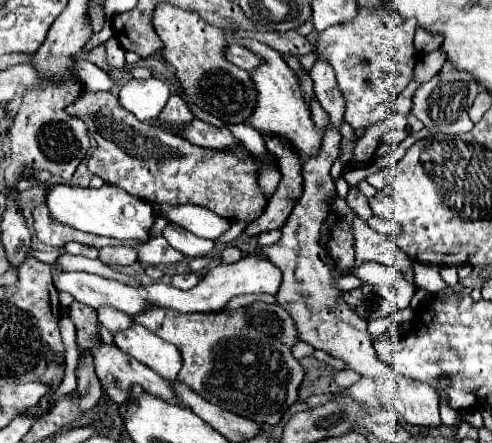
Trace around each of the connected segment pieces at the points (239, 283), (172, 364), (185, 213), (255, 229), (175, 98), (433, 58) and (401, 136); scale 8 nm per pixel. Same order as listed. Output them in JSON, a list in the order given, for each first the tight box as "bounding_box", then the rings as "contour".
[{"bounding_box":[52,255,282,319],"contour":[[[246,255],[238,263],[218,265],[214,269],[210,269],[196,287],[186,289],[186,291],[176,289],[172,285],[164,285],[164,283],[154,283],[154,285],[144,287],[144,285],[128,285],[128,283],[122,283],[116,279],[106,279],[102,275],[86,273],[86,271],[60,271],[58,267],[54,269],[54,263],[52,263],[52,281],[58,291],[70,293],[76,301],[80,301],[92,309],[110,307],[110,309],[122,311],[130,319],[134,319],[148,307],[172,309],[178,313],[214,313],[214,311],[220,311],[236,295],[244,295],[244,293],[276,295],[278,287],[282,283],[282,273],[274,263],[254,257],[254,255]]]},{"bounding_box":[114,323,182,381],"contour":[[[132,323],[126,331],[116,333],[114,343],[124,353],[148,365],[152,371],[156,371],[166,381],[174,381],[178,371],[182,369],[180,351],[172,343],[160,339],[158,335],[154,335],[152,331],[148,331],[146,327],[138,323]]]},{"bounding_box":[156,205,232,239],"contour":[[[156,205],[156,217],[166,219],[168,223],[176,223],[198,237],[204,239],[218,239],[224,231],[230,229],[232,221],[216,215],[214,211],[198,205]]]},{"bounding_box":[244,137,302,237],"contour":[[[264,137],[264,141],[266,149],[278,159],[282,181],[278,183],[276,193],[270,197],[266,211],[256,221],[246,225],[244,235],[248,237],[258,237],[264,231],[280,229],[302,195],[302,163],[298,153],[294,153],[282,139]]]},{"bounding_box":[158,95,194,123],"contour":[[[172,95],[158,117],[160,123],[186,123],[192,119],[194,119],[194,115],[190,113],[186,101],[180,95]]]},{"bounding_box":[414,47,446,81],"contour":[[[440,47],[430,51],[430,53],[426,53],[426,55],[422,55],[420,63],[418,63],[416,71],[414,71],[414,79],[418,79],[418,81],[430,81],[430,77],[434,77],[434,73],[446,63],[444,57],[446,55],[440,51]]]},{"bounding_box":[382,129,410,147],"contour":[[[394,129],[394,131],[388,131],[386,135],[382,135],[382,143],[386,143],[386,145],[390,145],[390,147],[398,147],[406,137],[408,137],[410,133],[406,131],[406,129]]]}]

